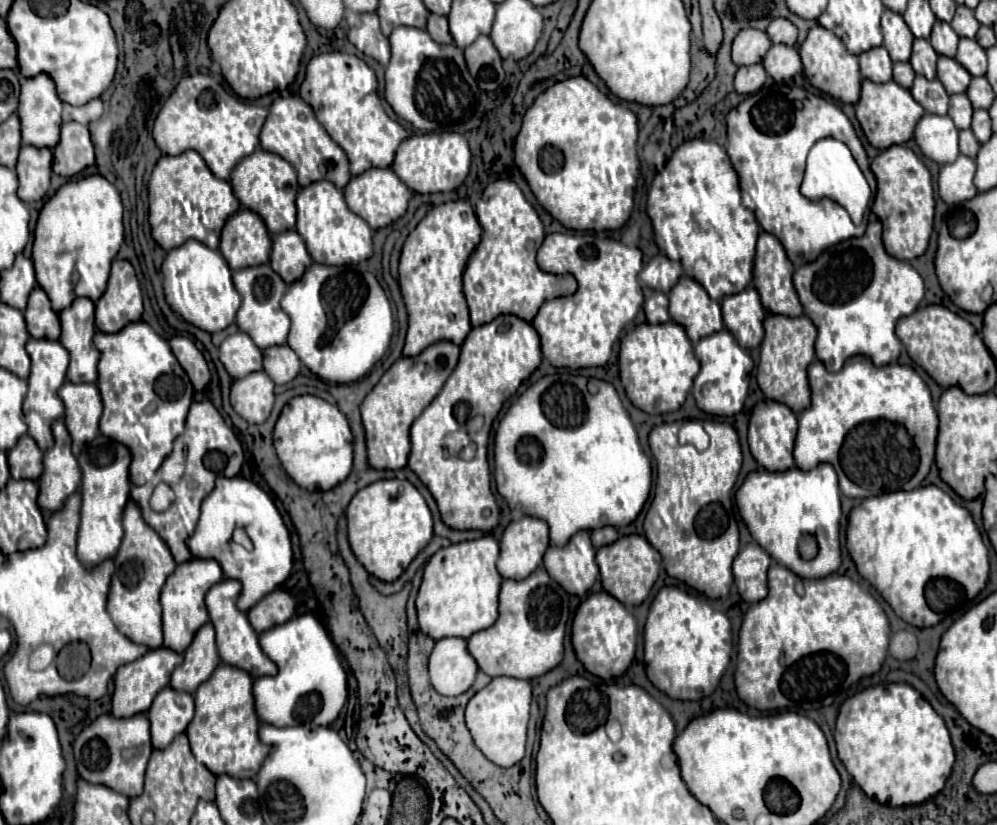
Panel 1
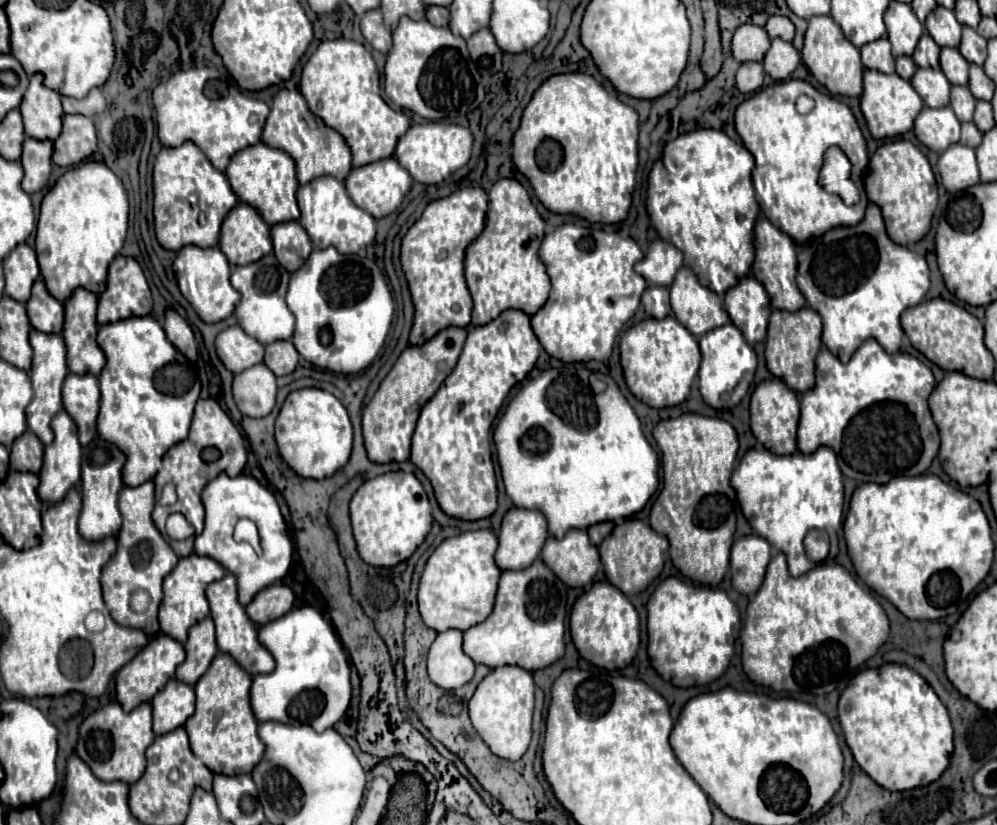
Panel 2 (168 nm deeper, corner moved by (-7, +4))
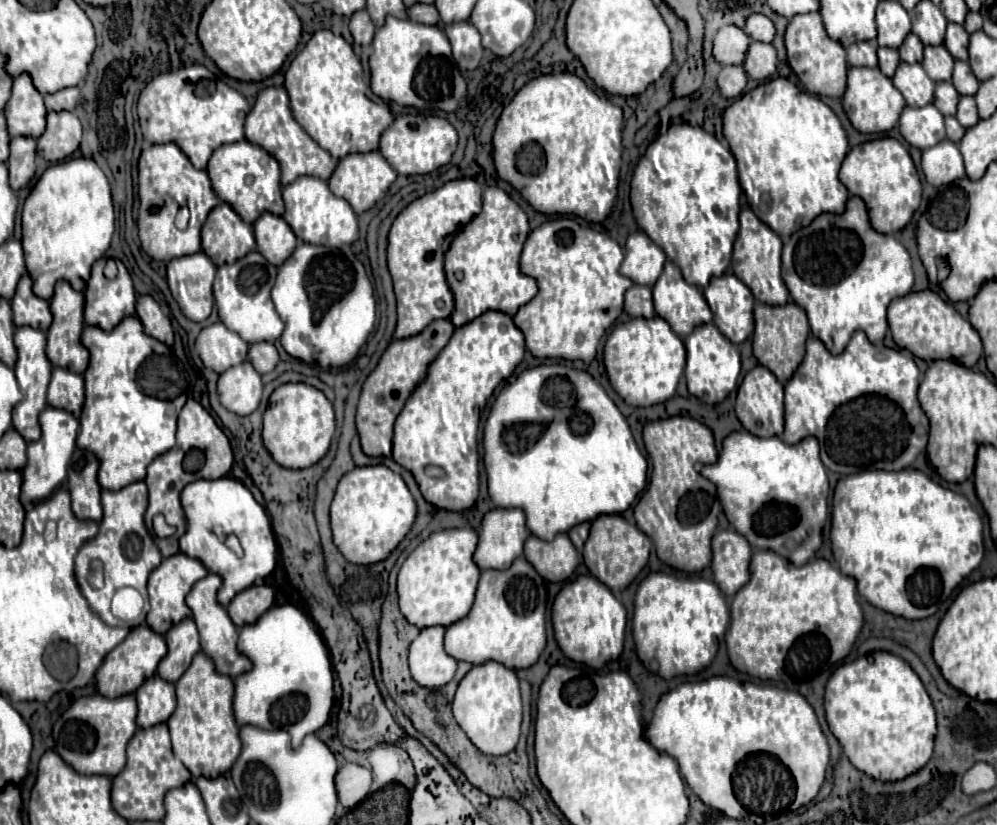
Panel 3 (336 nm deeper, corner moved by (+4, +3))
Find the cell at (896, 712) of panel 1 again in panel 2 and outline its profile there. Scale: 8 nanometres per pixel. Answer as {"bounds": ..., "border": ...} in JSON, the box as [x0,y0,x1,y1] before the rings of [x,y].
{"bounds":[837,664,953,790],"border":[[[883,664],[881,668],[865,668],[857,672],[843,690],[837,712],[855,762],[879,786],[887,790],[911,790],[931,784],[947,770],[949,756],[953,752],[951,720],[933,688],[913,668],[905,664]]]}

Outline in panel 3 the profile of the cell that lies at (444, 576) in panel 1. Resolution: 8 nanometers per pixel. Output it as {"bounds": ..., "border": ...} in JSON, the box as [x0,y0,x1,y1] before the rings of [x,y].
{"bounds":[398,527,480,629],"border":[[[460,527],[460,529],[446,529],[432,533],[426,541],[422,541],[404,561],[398,573],[398,597],[400,597],[400,611],[406,615],[406,619],[416,625],[418,629],[424,627],[450,627],[452,623],[464,619],[472,605],[474,605],[474,595],[476,595],[476,585],[480,579],[480,567],[474,563],[472,555],[478,547],[478,533],[472,527]]]}

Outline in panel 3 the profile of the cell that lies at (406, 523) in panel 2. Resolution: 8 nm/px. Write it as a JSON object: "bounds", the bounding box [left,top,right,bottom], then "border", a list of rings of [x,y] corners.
{"bounds":[330,465,416,565],"border":[[[386,465],[356,467],[346,473],[336,489],[330,521],[334,543],[340,553],[358,565],[370,565],[384,561],[408,535],[416,521],[416,501],[408,491],[404,479],[390,471]]]}

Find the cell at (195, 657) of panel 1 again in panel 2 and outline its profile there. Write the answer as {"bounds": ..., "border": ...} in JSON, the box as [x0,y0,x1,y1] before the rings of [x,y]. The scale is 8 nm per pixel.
{"bounds":[177,616,217,686],"border":[[[207,616],[201,622],[197,622],[189,630],[189,638],[183,644],[187,658],[177,666],[177,680],[193,686],[209,668],[211,660],[217,654],[217,642],[215,642],[215,626],[213,620]]]}

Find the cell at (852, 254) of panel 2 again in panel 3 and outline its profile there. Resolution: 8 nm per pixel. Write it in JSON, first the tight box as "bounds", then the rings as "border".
{"bounds":[782,197,914,355],"border":[[[850,197],[842,215],[820,215],[794,235],[784,239],[782,247],[782,279],[790,291],[790,297],[808,313],[810,329],[832,355],[840,355],[848,345],[854,331],[864,331],[870,343],[880,343],[888,331],[886,309],[892,299],[904,297],[912,291],[914,271],[908,251],[890,235],[878,235],[868,221],[866,205],[860,197]]]}

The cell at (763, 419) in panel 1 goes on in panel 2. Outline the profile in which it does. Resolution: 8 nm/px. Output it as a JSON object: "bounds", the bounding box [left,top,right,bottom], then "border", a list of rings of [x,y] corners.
{"bounds":[751,378,799,454],"border":[[[769,378],[755,386],[751,394],[751,430],[753,436],[775,454],[793,454],[797,450],[797,422],[799,422],[799,400],[781,378]]]}

